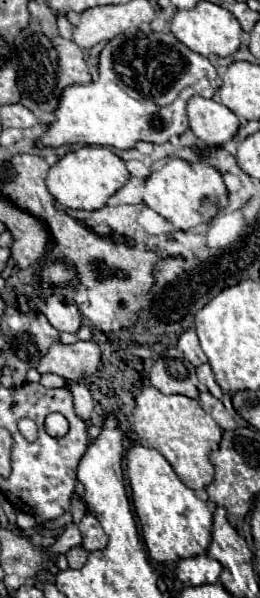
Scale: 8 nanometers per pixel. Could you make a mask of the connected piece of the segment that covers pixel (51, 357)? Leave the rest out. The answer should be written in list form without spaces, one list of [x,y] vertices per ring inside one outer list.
[[[56,342],[48,350],[48,354],[40,360],[36,370],[40,374],[54,372],[70,382],[76,382],[80,378],[88,378],[98,370],[100,364],[100,348],[96,342],[74,342],[74,344],[62,344]]]

